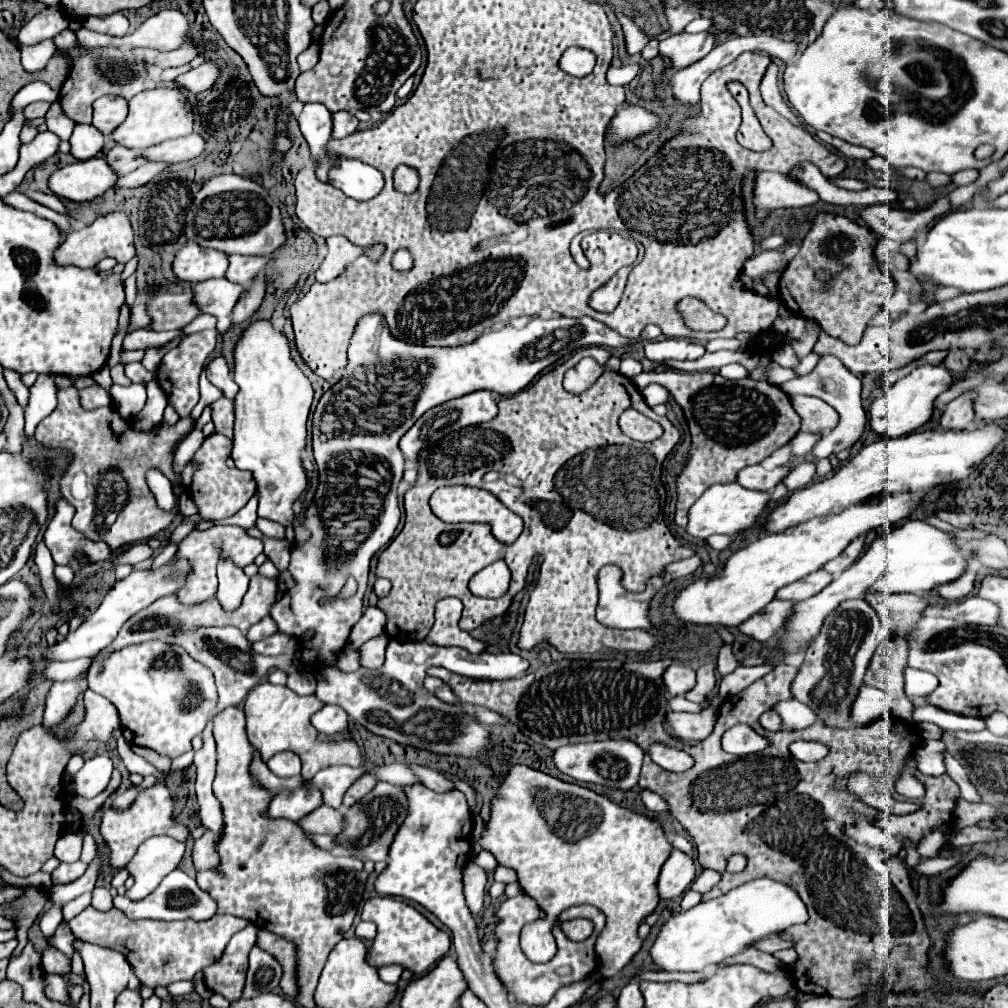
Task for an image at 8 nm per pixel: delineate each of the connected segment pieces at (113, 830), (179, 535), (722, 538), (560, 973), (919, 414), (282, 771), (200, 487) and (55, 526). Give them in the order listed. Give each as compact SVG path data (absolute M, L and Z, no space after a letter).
M120 730L114 732L114 738L117 744L117 751L120 752L120 758L124 760L124 766L126 766L130 772L138 772L138 774L142 774L142 776L154 776L154 778L156 778L154 786L150 786L148 790L144 790L144 792L138 796L138 800L134 802L134 806L132 806L130 810L126 810L126 812L122 812L122 814L120 814L120 812L112 812L112 810L106 810L104 816L102 816L100 834L102 834L102 838L104 838L104 844L108 846L108 866L120 870L120 868L124 868L124 866L132 860L132 856L136 854L138 846L140 846L146 838L150 838L150 836L166 834L166 836L172 836L172 838L176 838L176 840L180 840L180 842L186 842L186 838L188 838L188 826L178 824L178 822L174 822L174 818L172 818L172 812L174 812L174 794L172 794L170 788L166 786L166 778L172 776L174 772L180 772L180 770L184 770L186 766L190 766L190 764L192 764L192 758L194 758L194 752L190 750L188 754L182 754L182 756L174 758L172 764L170 764L170 770L168 770L168 772L160 772L158 768L154 768L154 766L152 766L150 762L146 762L144 758L132 754L130 744L124 740Z
M183 523L178 526L172 533L169 543L180 542L196 527L197 523Z
M715 534L710 536L706 543L717 551L727 549L731 544L731 538L726 535Z
M520 894L516 898L508 898L508 900L502 902L502 906L496 912L496 916L500 918L500 922L496 926L496 936L498 936L500 944L498 944L498 950L494 954L494 966L496 966L496 972L498 972L500 980L504 982L504 986L508 986L508 992L516 998L516 1002L526 1002L530 1006L546 1006L550 1002L550 998L556 994L558 988L562 988L566 984L572 984L576 980L582 980L582 978L586 978L588 974L592 974L596 970L594 942L596 942L598 934L604 928L604 914L600 910L596 910L594 906L582 906L582 908L574 906L574 908L568 908L564 914L560 914L560 918L558 918L560 922L576 918L576 916L590 918L594 922L594 932L584 942L572 942L572 940L568 940L564 936L564 932L560 930L560 924L556 924L552 928L552 934L554 934L556 944L558 944L558 952L546 964L534 964L534 962L530 962L522 954L522 950L520 950L520 930L522 930L522 926L526 922L538 920L538 904L534 902L534 898L530 898L526 894Z
M920 366L912 370L906 378L898 380L888 392L884 392L880 398L872 402L872 408L868 408L870 428L886 438L898 438L904 434L914 432L922 424L926 424L936 408L936 398L946 392L952 386L952 374L946 366Z
M276 754L268 760L268 768L278 778L300 776L300 758L296 758L296 754Z
M212 434L204 440L202 448L194 454L194 460L200 464L200 470L194 474L194 482L190 494L194 502L200 506L200 516L206 520L222 520L234 516L240 508L246 506L246 502L254 496L252 488L252 476L248 472L240 472L236 468L226 466L226 458L232 450L230 438L224 434Z
M64 498L56 502L56 512L46 528L46 546L56 566L70 566L76 558L84 558L86 564L100 564L118 550L110 550L106 542L88 540L82 532L72 528L74 506Z

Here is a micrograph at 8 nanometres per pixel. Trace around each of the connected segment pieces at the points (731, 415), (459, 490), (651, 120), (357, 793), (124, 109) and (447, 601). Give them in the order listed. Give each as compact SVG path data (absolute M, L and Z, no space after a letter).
M674 370L641 372L632 381L638 389L644 389L649 384L660 384L670 390L674 400L682 406L684 416L692 434L692 448L686 460L686 468L678 476L678 504L676 504L676 524L688 524L690 506L712 486L718 482L734 482L736 474L752 464L760 464L774 450L788 444L800 432L800 416L792 408L788 394L784 394L778 386L770 386L766 382L756 382L752 378L744 380L726 380L716 372L677 372Z
M472 486L438 488L430 498L430 510L442 522L450 522L450 524L459 522L484 522L490 524L492 534L504 544L512 544L522 532L522 518L518 514L510 512L494 494L490 494L486 490L480 490L480 488L472 488Z
M624 106L618 116L612 120L606 138L614 144L634 140L646 132L658 128L658 116L640 108L640 106Z
M366 774L366 778L360 778L360 782L354 782L348 790L348 794L344 796L344 808L354 806L356 802L360 802L364 798L364 794L368 794L372 788L376 786L376 778Z
M104 96L94 102L94 126L104 134L110 136L128 114L128 104L120 96Z
M444 598L436 604L436 624L428 640L440 646L458 646L466 648L468 652L482 652L486 644L474 640L468 632L458 628L458 608L462 608L458 598Z

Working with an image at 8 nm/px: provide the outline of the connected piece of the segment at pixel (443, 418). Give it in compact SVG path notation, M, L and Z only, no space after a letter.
M472 392L472 394L466 394L466 396L460 396L460 398L454 398L454 400L448 400L432 410L428 410L428 414L424 414L420 420L416 420L416 424L402 436L400 440L400 450L412 460L416 462L418 460L418 454L430 446L432 442L444 438L446 434L450 432L458 432L466 426L476 426L476 424L482 424L482 422L488 422L492 420L494 416L498 414L498 406L496 406L496 400L492 396L492 392Z

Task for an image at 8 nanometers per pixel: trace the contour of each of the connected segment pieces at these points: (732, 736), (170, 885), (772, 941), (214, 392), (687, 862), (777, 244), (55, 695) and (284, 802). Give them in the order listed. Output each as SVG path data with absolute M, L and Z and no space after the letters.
M746 724L732 726L722 736L722 748L732 754L752 754L764 750L764 746L768 746L768 742Z
M174 870L168 874L162 884L148 894L144 900L130 900L126 896L116 896L114 906L124 912L128 918L156 918L156 920L208 920L216 914L216 902L198 888L196 880L184 874L182 870Z
M772 936L772 938L764 938L764 942L756 942L754 948L758 950L764 950L764 952L778 952L778 950L784 950L784 948L792 948L794 944L790 940L784 940L784 938L778 938L778 936Z
M203 369L200 375L200 402L196 404L196 408L193 408L191 412L191 417L194 418L195 422L198 416L202 414L202 410L204 410L208 404L212 404L214 400L218 400L218 398L222 398L222 392L208 382L205 369Z
M672 850L670 858L664 862L660 876L658 876L659 897L662 900L678 898L694 880L694 862L688 854L680 850Z
M771 235L765 239L761 238L758 244L764 250L779 249L789 244L789 238L785 238L782 235Z
M54 682L46 700L46 712L44 712L44 726L54 728L58 726L70 712L70 708L76 704L76 696L86 690L86 682Z
M304 788L284 790L284 792L276 794L276 798L270 802L268 816L270 818L288 818L288 820L298 822L320 806L322 806L322 792L320 790L316 790L312 794L312 798L306 796Z

